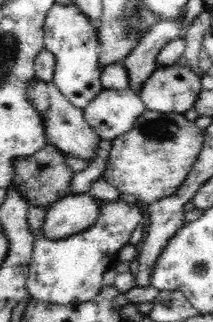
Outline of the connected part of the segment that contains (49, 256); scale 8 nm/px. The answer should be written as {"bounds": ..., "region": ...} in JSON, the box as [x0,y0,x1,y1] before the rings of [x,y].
{"bounds":[27,200,142,305],"region":[[[123,200],[100,201],[97,221],[89,229],[63,241],[36,237],[28,267],[27,289],[30,297],[69,305],[92,300],[103,285],[103,273],[119,261],[118,254],[129,244],[135,227],[142,222],[137,206]]]}

